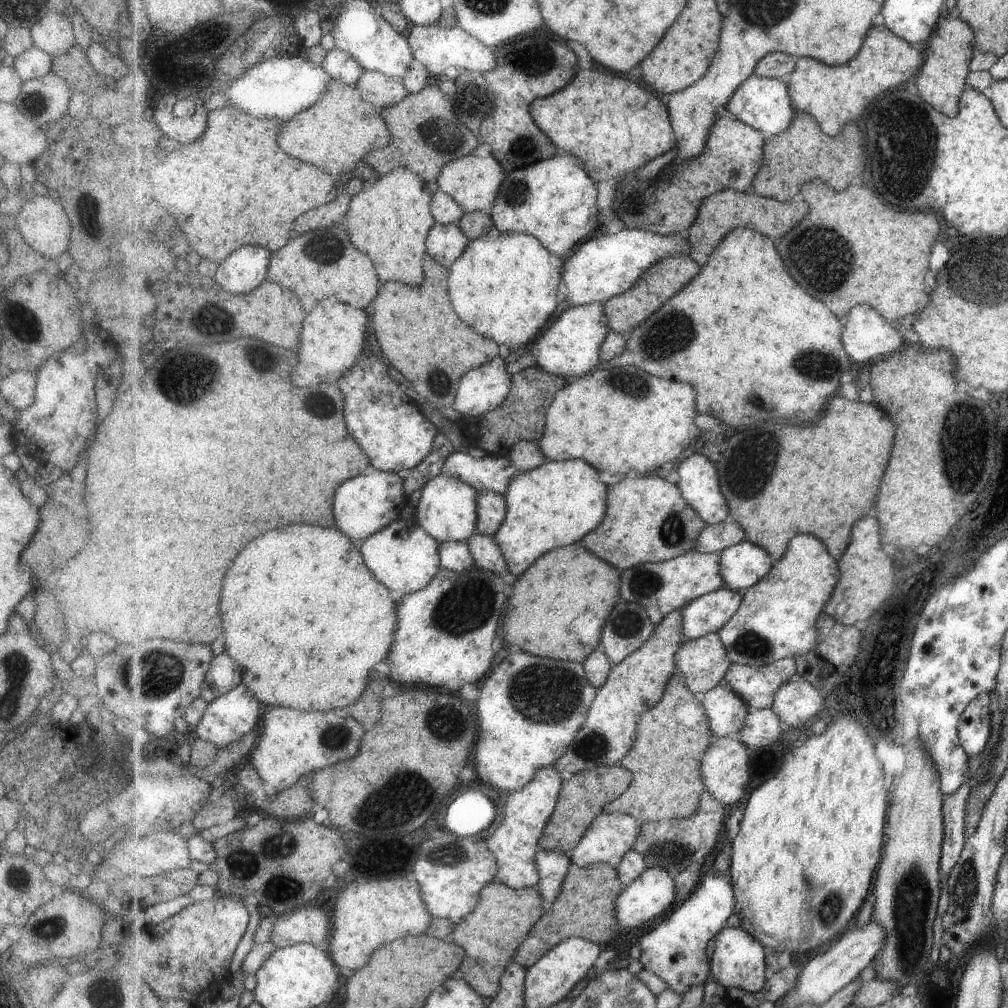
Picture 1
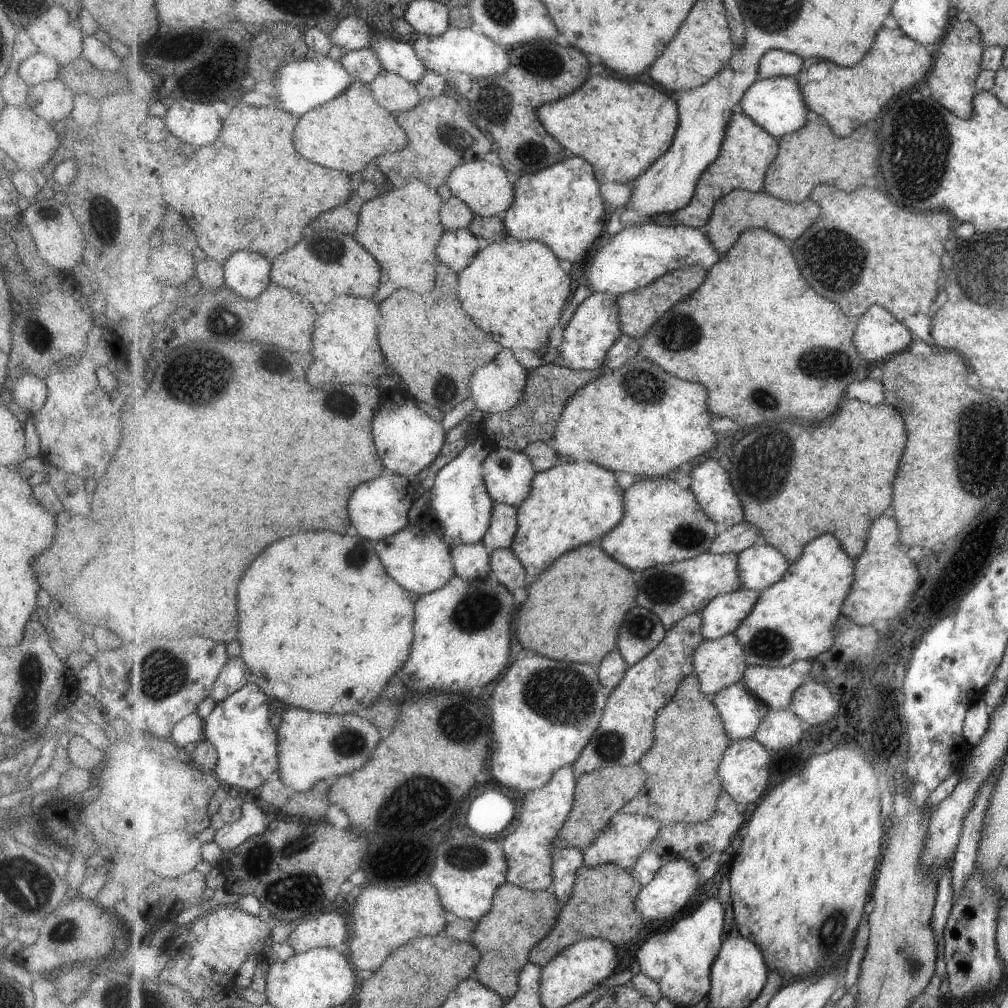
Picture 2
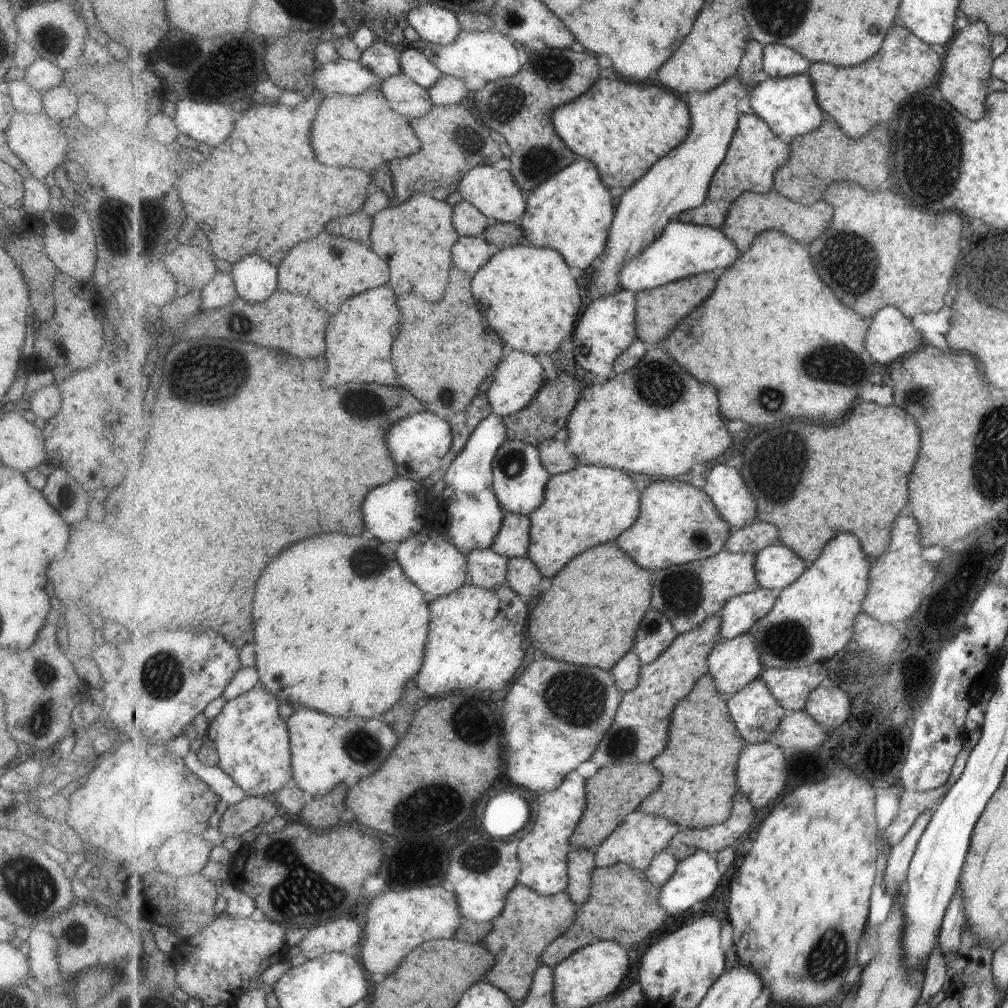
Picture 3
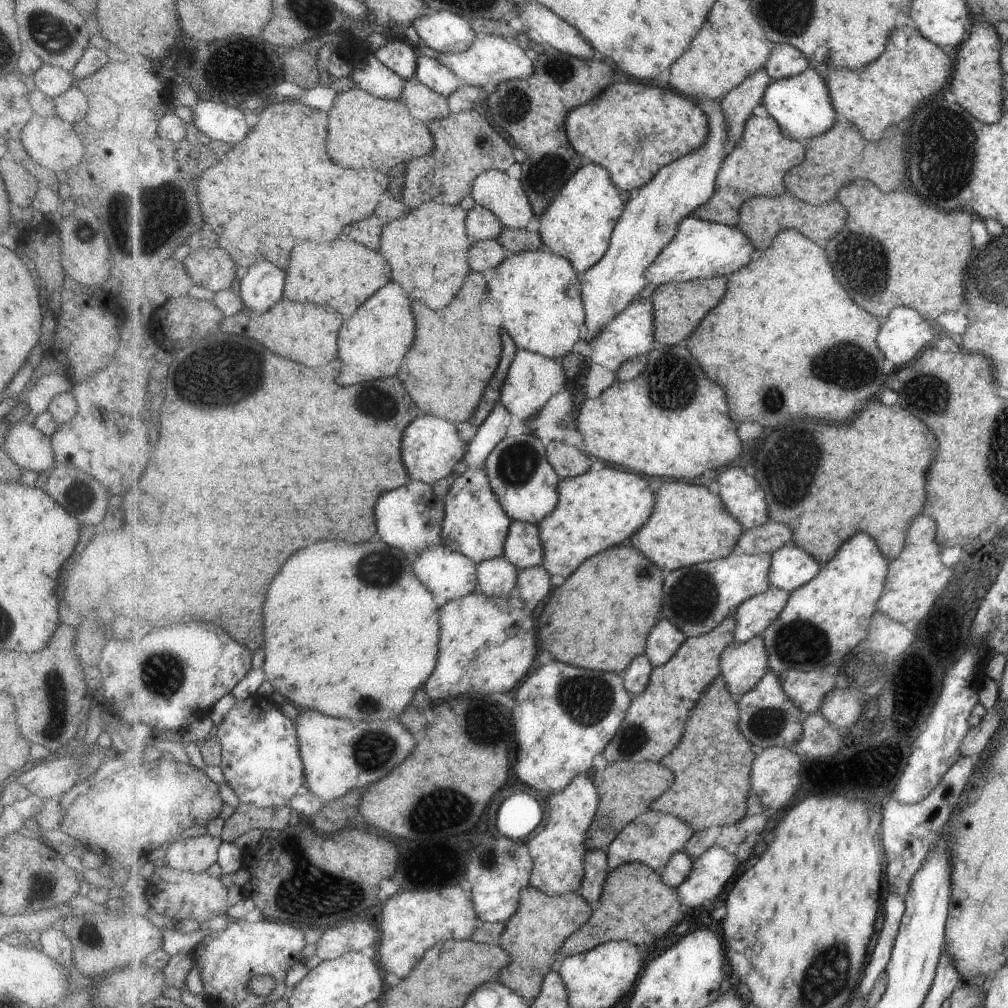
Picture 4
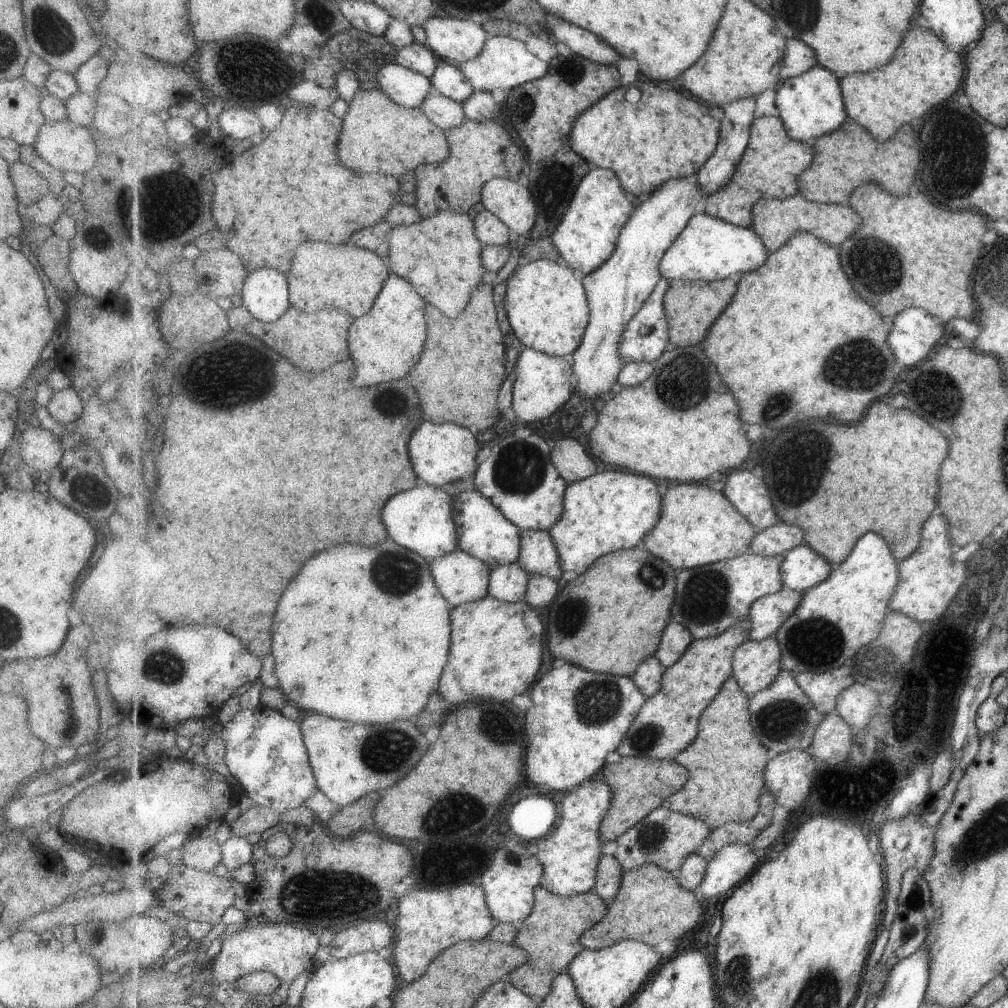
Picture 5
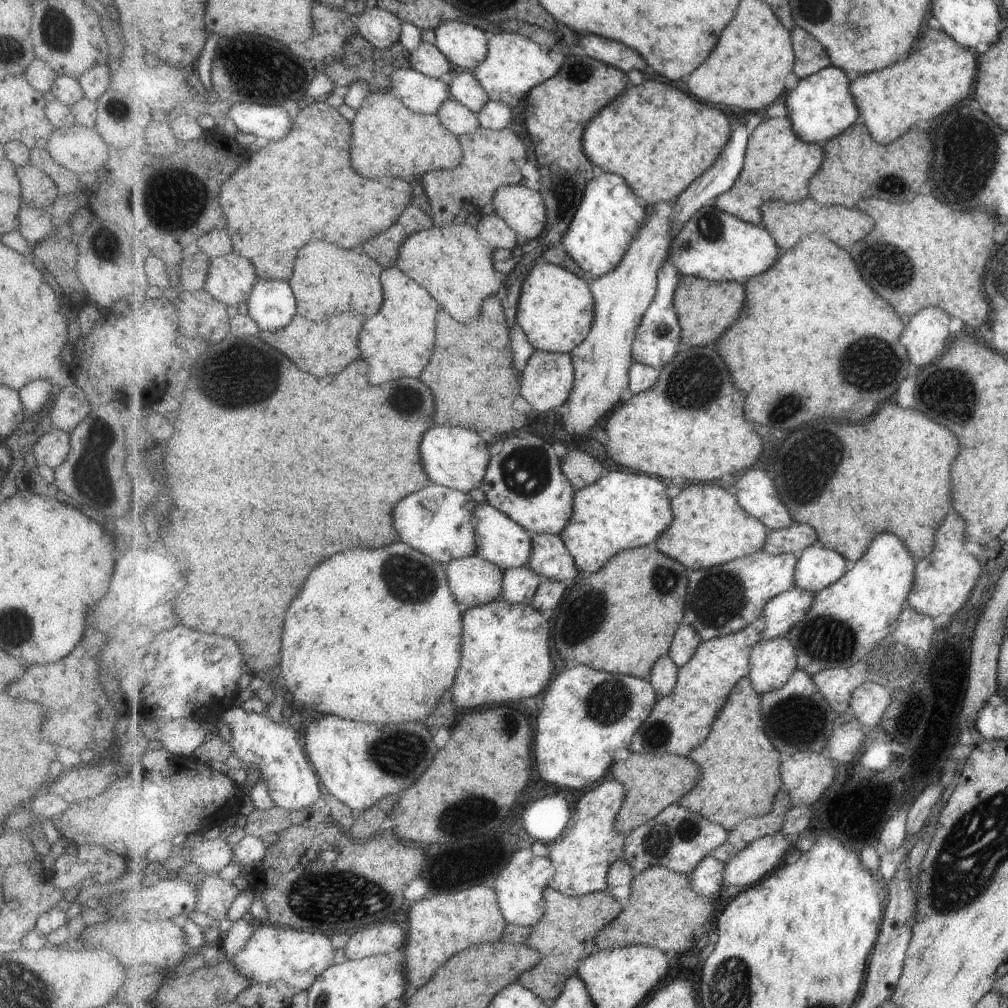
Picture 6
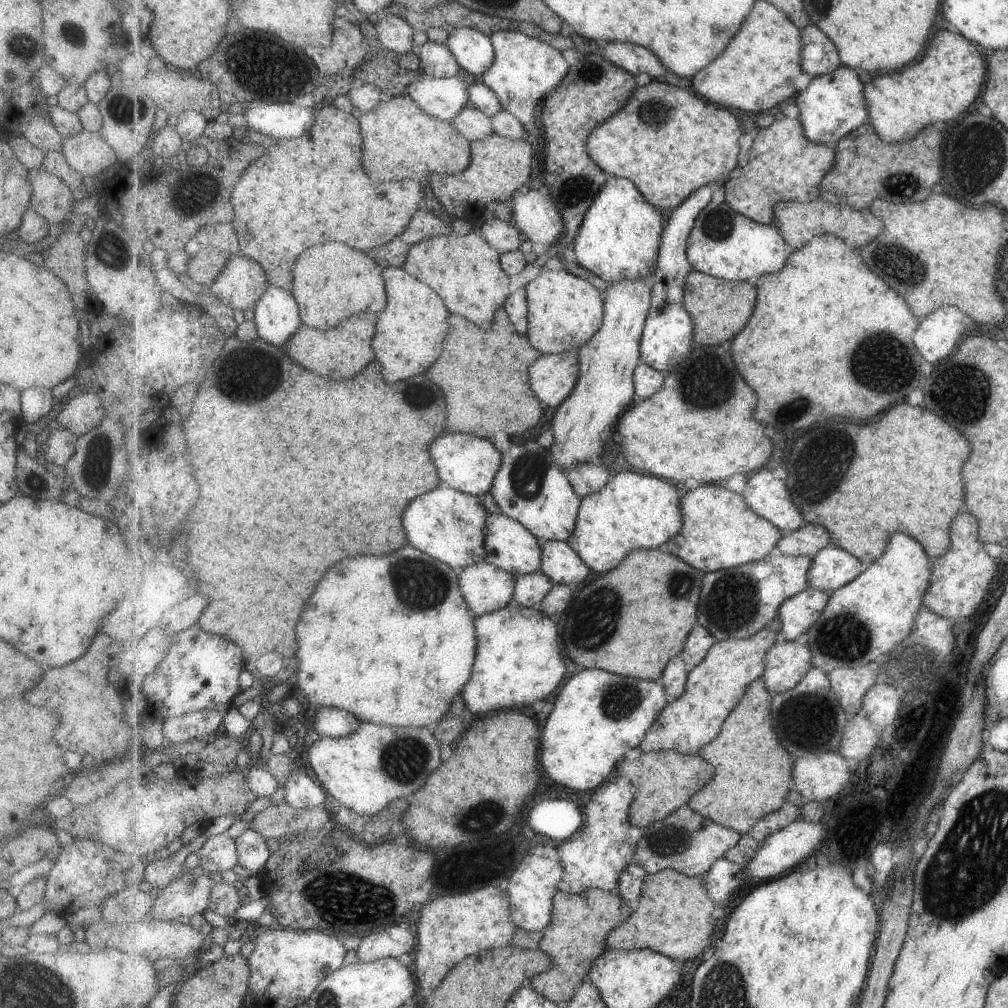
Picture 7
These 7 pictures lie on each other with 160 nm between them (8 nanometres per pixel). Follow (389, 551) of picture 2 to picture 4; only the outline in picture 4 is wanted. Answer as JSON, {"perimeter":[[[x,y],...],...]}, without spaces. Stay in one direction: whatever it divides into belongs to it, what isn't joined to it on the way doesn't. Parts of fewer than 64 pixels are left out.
{"perimeter":[[[443,544],[429,547],[422,553],[415,553],[414,556],[413,564],[416,575],[437,597],[439,605],[463,598],[479,589],[478,563],[462,552],[457,552],[455,549]]]}

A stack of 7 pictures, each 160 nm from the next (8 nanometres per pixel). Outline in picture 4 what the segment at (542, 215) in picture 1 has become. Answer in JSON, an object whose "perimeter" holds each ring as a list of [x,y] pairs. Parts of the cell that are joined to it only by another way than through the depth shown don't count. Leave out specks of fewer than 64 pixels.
{"perimeter":[[[586,161],[539,219],[538,232],[548,250],[570,260],[575,270],[582,275],[606,255],[615,227],[625,211],[625,200],[621,198],[619,187],[611,178],[609,170]]]}

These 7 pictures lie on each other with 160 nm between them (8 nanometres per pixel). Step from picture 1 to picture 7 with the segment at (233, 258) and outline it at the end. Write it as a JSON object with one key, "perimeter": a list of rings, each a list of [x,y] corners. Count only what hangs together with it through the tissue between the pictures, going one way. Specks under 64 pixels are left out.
{"perimeter":[[[271,284],[254,308],[259,336],[268,343],[285,347],[302,326],[300,306],[289,289]]]}

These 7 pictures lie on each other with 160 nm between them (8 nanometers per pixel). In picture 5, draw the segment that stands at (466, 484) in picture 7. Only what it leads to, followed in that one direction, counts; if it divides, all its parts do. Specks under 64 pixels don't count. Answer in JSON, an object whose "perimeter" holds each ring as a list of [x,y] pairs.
{"perimeter":[[[425,420],[418,426],[410,440],[410,457],[415,470],[424,483],[438,487],[449,482],[468,480],[478,470],[479,442],[476,433],[457,423],[436,423]]]}

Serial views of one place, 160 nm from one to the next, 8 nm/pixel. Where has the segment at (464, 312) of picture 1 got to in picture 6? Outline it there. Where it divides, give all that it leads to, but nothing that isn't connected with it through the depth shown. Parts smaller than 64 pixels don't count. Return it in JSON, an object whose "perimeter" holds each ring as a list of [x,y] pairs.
{"perimeter":[[[541,260],[523,282],[515,318],[536,349],[571,353],[590,335],[595,315],[596,302],[589,280]]]}

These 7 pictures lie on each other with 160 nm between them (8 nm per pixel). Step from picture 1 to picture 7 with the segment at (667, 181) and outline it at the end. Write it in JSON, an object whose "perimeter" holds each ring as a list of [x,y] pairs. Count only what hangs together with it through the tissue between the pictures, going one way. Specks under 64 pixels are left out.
{"perimeter":[[[778,115],[776,120],[773,121],[768,127],[763,127],[760,129],[760,133],[757,135],[757,138],[754,140],[753,148],[751,148],[748,156],[748,162],[742,170],[738,170],[737,174],[734,175],[734,178],[731,178],[726,187],[726,201],[741,214],[744,214],[746,217],[752,218],[754,221],[761,223],[762,225],[770,225],[775,220],[775,207],[777,204],[783,201],[799,201],[800,203],[810,203],[814,200],[822,198],[822,182],[826,178],[827,174],[831,172],[836,163],[836,150],[835,146],[830,146],[825,143],[816,143],[812,141],[807,135],[806,130],[803,126],[802,120],[800,118],[789,118]]]}

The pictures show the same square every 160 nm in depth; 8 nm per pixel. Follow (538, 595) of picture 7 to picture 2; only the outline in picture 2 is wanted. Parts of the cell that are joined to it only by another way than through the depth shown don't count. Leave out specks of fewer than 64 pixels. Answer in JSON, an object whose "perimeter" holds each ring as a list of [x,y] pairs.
{"perimeter":[[[463,543],[452,548],[456,574],[460,577],[477,580],[486,579],[493,574],[491,555],[492,550],[481,543]]]}

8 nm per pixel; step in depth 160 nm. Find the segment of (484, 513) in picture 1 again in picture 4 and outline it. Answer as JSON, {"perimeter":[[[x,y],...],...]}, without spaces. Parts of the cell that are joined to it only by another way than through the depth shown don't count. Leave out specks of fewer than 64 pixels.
{"perimeter":[[[514,521],[510,528],[504,554],[513,564],[522,569],[543,566],[546,552],[539,525]]]}

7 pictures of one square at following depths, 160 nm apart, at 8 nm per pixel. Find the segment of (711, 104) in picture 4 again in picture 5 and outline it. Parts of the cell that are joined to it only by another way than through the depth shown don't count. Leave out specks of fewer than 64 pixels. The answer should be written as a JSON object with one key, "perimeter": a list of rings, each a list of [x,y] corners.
{"perimeter":[[[694,177],[668,180],[652,195],[643,197],[623,227],[614,255],[582,280],[590,302],[591,320],[581,346],[570,357],[576,377],[575,390],[582,399],[612,395],[611,384],[618,380],[625,366],[620,348],[626,328],[664,277],[660,269],[663,257],[696,215],[695,208],[703,197],[707,195]]]}

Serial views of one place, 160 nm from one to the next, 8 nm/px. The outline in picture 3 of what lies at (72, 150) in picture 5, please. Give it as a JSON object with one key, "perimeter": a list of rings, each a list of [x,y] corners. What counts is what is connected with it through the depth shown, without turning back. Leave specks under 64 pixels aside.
{"perimeter":[[[15,111],[11,115],[8,127],[3,131],[7,144],[13,154],[19,156],[23,164],[29,169],[34,179],[43,183],[43,178],[53,172],[57,165],[66,160],[68,153],[68,138],[64,130],[59,127],[59,122],[50,119],[43,113],[26,113]]]}

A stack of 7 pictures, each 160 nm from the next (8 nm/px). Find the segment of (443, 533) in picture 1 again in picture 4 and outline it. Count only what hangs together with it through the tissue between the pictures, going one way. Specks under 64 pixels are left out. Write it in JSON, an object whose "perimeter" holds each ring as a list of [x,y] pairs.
{"perimeter":[[[499,400],[491,414],[478,429],[476,437],[469,442],[458,476],[445,496],[444,544],[457,552],[462,552],[476,563],[504,556],[510,528],[515,521],[505,512],[498,496],[493,492],[486,471],[486,460],[491,451],[506,438],[505,436],[509,432],[507,428],[511,426],[511,422],[515,418],[506,404]]]}

